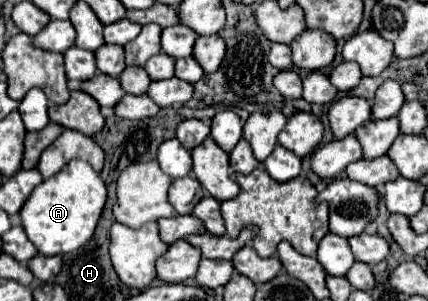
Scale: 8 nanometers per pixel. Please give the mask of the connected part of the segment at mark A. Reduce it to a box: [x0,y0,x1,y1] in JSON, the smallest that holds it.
[20,160,106,256]

